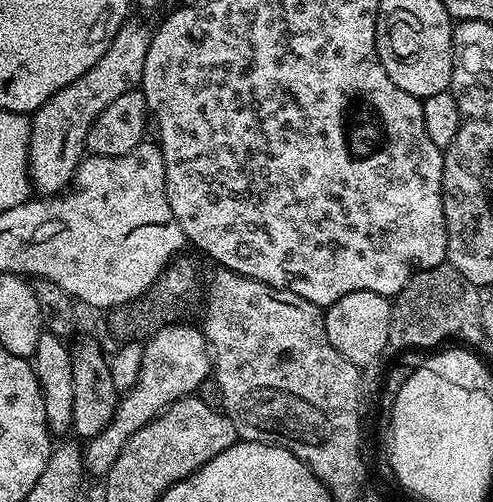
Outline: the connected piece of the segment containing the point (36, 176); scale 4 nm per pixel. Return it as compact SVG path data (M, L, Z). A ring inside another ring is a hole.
M135 17L129 18L120 26L114 41L110 41L110 49L102 53L102 57L78 81L70 81L58 93L46 101L46 105L32 112L32 132L28 146L28 173L30 183L36 187L41 196L59 195L72 182L81 159L86 155L86 144L90 125L122 93L136 89L142 83L142 69L146 61L146 49L150 49L152 31L144 23L139 23Z

